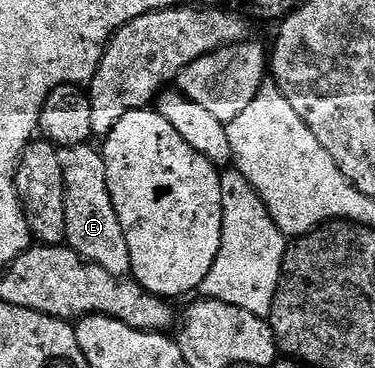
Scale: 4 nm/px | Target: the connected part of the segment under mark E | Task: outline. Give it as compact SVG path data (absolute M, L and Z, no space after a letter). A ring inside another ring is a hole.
M88 143L61 147L59 153L66 189L67 246L89 263L96 263L106 269L106 273L127 276L132 270L130 249L126 249L126 233L122 233L118 213L114 213L114 205L110 201L103 154L97 148L95 151Z

